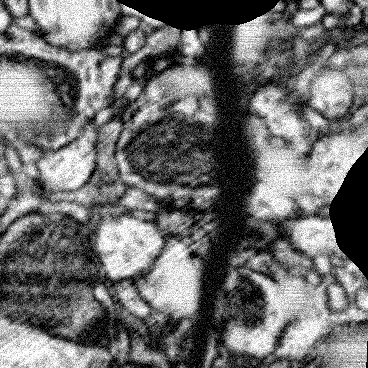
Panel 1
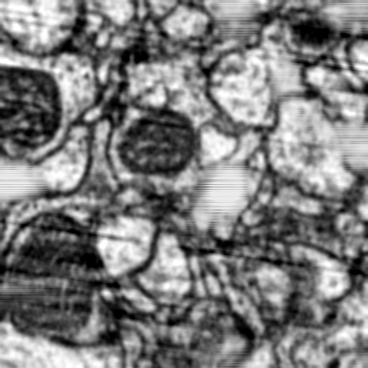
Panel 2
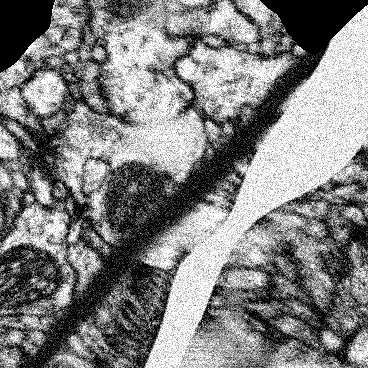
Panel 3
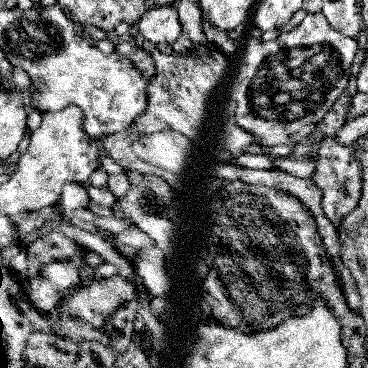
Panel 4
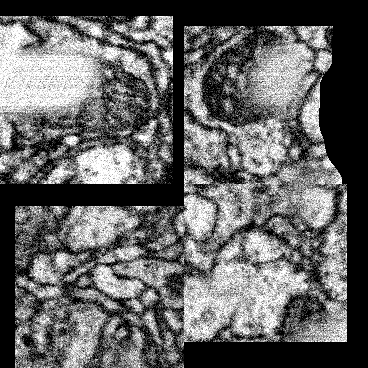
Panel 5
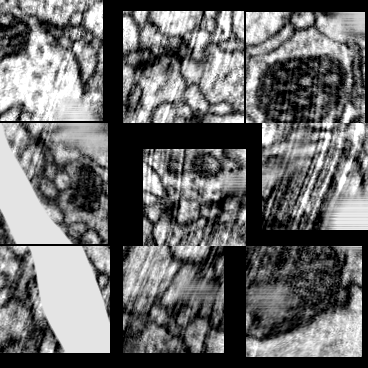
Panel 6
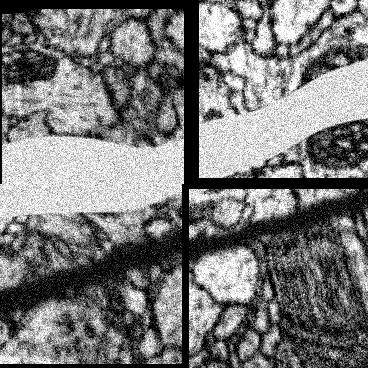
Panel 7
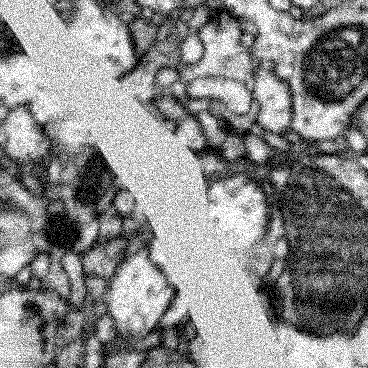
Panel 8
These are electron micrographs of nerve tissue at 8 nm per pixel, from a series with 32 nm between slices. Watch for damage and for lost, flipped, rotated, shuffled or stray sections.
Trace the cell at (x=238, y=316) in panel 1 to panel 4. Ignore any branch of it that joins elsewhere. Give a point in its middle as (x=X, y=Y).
(x=41, y=295)

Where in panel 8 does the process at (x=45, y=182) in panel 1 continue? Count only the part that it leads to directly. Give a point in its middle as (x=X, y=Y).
(x=274, y=100)

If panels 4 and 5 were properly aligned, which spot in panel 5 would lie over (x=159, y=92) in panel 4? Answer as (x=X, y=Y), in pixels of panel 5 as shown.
(x=254, y=213)

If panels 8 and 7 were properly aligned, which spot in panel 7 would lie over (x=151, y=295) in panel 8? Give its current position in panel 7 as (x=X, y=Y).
(x=198, y=313)

